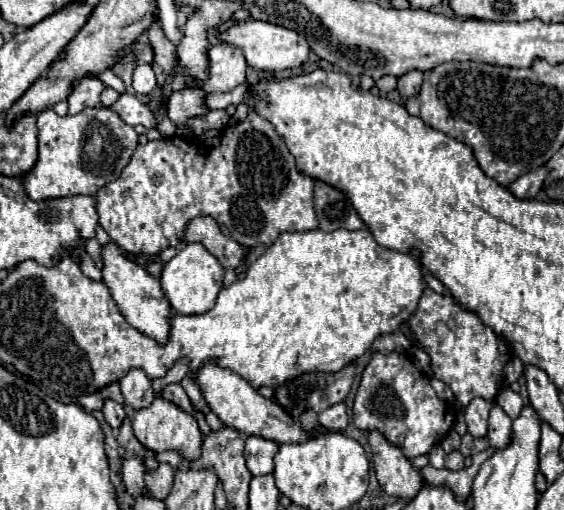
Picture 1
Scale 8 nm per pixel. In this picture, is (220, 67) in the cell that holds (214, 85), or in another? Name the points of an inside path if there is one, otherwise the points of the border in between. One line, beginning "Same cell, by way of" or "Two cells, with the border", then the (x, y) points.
Same cell, by way of (222, 79)

